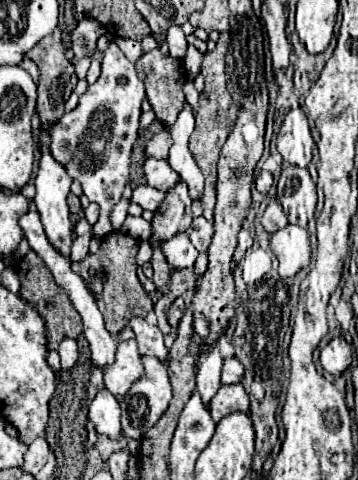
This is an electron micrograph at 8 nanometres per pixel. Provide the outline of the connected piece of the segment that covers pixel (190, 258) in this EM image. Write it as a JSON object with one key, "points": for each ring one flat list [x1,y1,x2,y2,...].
{"points":[[178,232,172,240,158,242,158,246,172,268,190,268,198,258,198,252,196,248,192,248,192,242,188,240,186,232]]}

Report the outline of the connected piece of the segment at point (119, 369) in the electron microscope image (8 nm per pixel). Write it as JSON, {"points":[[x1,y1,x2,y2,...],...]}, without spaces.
{"points":[[124,340,118,344,116,360,104,368,104,386,110,390,116,398,122,398,132,382,136,382,142,376,144,368,140,362,136,340]]}

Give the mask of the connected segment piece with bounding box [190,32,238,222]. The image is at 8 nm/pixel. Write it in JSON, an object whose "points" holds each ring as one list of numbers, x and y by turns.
{"points":[[224,32,220,34,216,48,212,52,204,54,202,60,202,76,206,78,206,90,200,94,200,106,198,106,198,116,196,116,196,128,190,136,190,152,196,160,196,164,200,166,202,174,206,176,206,188,204,188,204,196,202,196,202,208,204,208,204,218,212,222,212,212,214,212,214,204,216,204,216,162,218,162,218,154,228,138,228,134,232,132,234,124,236,124,236,114,238,108,232,102,230,92,226,90,226,70,224,70,224,56,228,50,228,40,230,36]]}

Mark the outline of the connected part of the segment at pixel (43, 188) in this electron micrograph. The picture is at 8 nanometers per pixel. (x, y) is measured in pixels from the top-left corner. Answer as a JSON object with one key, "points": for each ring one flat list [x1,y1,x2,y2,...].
{"points":[[42,130,40,134,42,138,42,160,40,160,40,168,36,174,36,208,40,212,46,236,50,240,50,244,62,254,62,256,70,256,70,246,72,246,72,222,70,222,70,212,68,212,68,194,70,194,70,176,66,174,66,170,54,162,54,158,48,152,48,130]]}

